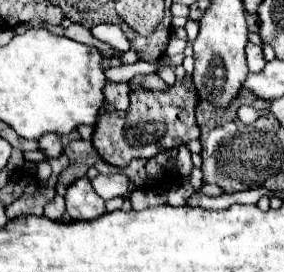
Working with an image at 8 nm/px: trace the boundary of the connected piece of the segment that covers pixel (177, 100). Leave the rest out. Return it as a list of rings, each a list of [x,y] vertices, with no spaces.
[[[186,79],[186,83],[176,81],[166,93],[134,89],[130,93],[130,107],[126,111],[106,111],[104,107],[100,109],[92,143],[98,155],[116,167],[126,167],[136,157],[150,159],[164,149],[198,139],[200,129],[194,117],[196,105],[198,93],[190,79]]]

